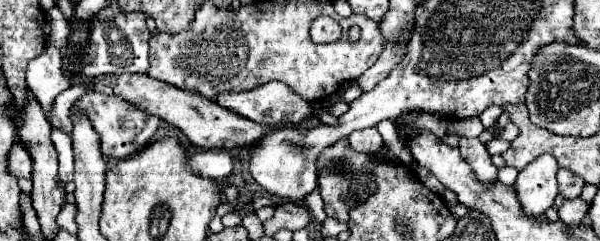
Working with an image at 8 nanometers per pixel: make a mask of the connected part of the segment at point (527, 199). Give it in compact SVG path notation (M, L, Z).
M543 154L519 172L515 192L527 216L539 218L553 204L557 196L557 170L557 160L551 154Z

